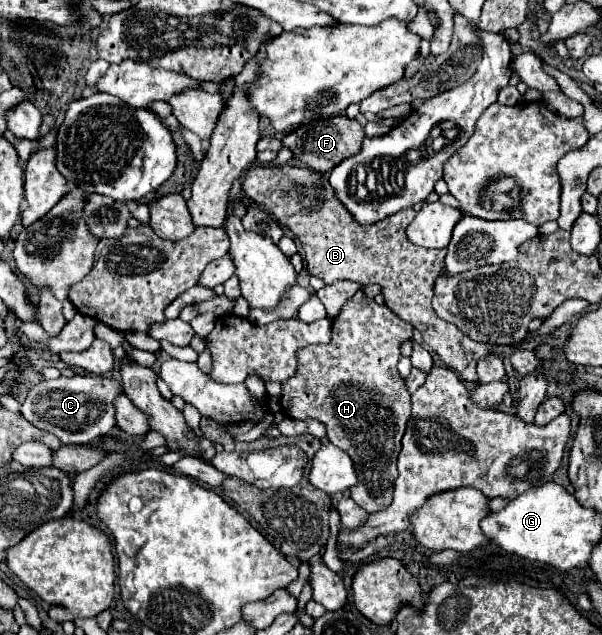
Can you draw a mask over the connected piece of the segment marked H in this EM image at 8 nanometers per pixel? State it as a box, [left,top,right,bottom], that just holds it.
[281,290,413,508]

